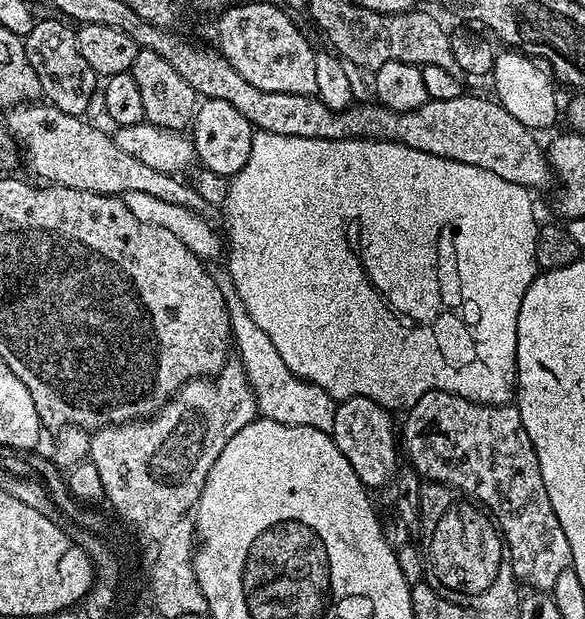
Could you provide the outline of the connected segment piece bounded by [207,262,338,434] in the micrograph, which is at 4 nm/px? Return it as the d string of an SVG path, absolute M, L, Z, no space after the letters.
M214 262L208 267L208 274L222 294L226 302L227 314L230 318L233 347L238 352L239 363L242 364L251 389L254 390L257 411L263 419L281 422L282 425L309 426L316 430L331 433L334 428L334 410L337 401L326 390L298 378L286 362L279 357L268 334L259 329L258 324L250 317L245 302L238 295L233 279L225 265Z

